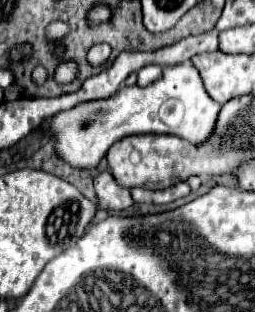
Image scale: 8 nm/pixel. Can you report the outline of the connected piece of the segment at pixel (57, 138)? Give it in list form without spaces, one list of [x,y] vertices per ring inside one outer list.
[[[191,62],[163,68],[161,78],[149,86],[123,86],[115,96],[91,100],[61,110],[47,118],[35,132],[53,138],[53,152],[59,160],[79,170],[95,170],[107,150],[121,138],[139,134],[175,134],[189,142],[205,142],[215,126],[221,104],[209,98],[201,76]]]

